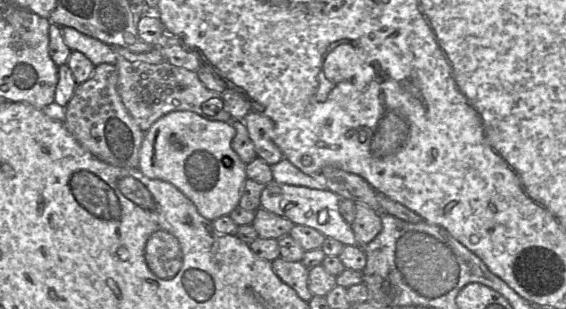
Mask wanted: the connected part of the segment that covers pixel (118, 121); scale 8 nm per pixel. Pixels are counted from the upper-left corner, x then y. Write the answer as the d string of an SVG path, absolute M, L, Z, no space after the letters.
M103 63L95 66L90 78L77 84L66 106L65 125L76 141L101 161L116 167L138 168L145 132L123 104L117 82L118 70L115 65Z

